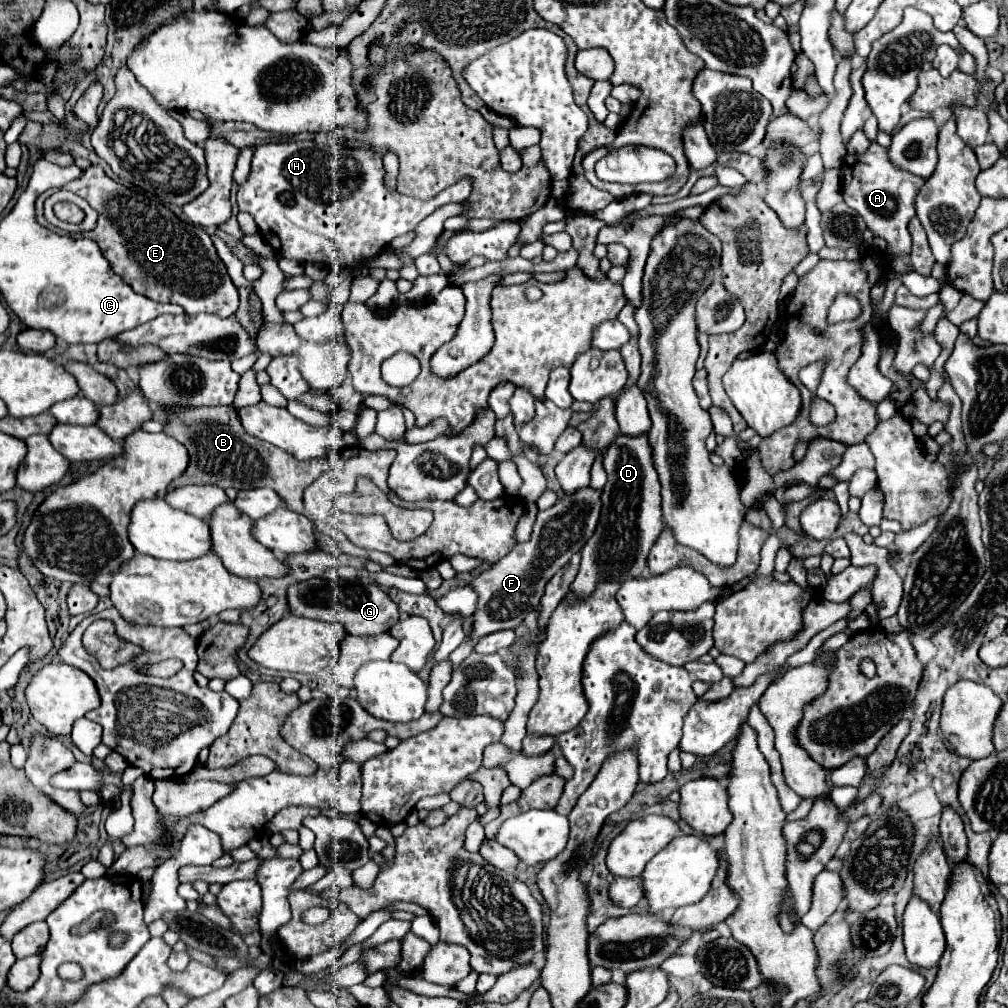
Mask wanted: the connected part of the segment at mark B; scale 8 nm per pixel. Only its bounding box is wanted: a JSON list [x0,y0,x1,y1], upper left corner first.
[166,406,330,514]

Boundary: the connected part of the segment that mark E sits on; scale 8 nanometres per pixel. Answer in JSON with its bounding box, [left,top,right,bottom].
[64,166,238,318]

